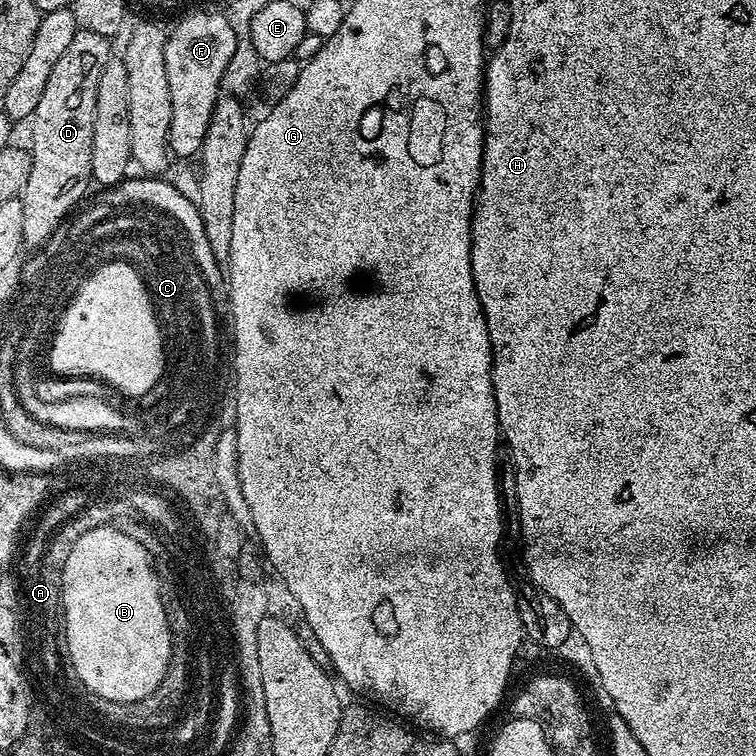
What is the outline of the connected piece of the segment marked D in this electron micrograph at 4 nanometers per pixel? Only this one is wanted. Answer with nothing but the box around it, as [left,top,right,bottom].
[18,28,114,245]

